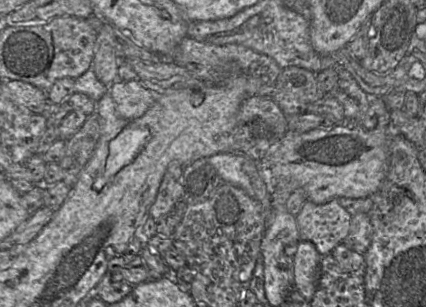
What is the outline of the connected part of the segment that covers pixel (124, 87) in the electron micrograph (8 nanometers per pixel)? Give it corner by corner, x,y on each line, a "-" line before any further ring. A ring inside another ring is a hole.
137,79
116,80
109,86
109,93
119,116
127,120
143,116
155,101
155,95

